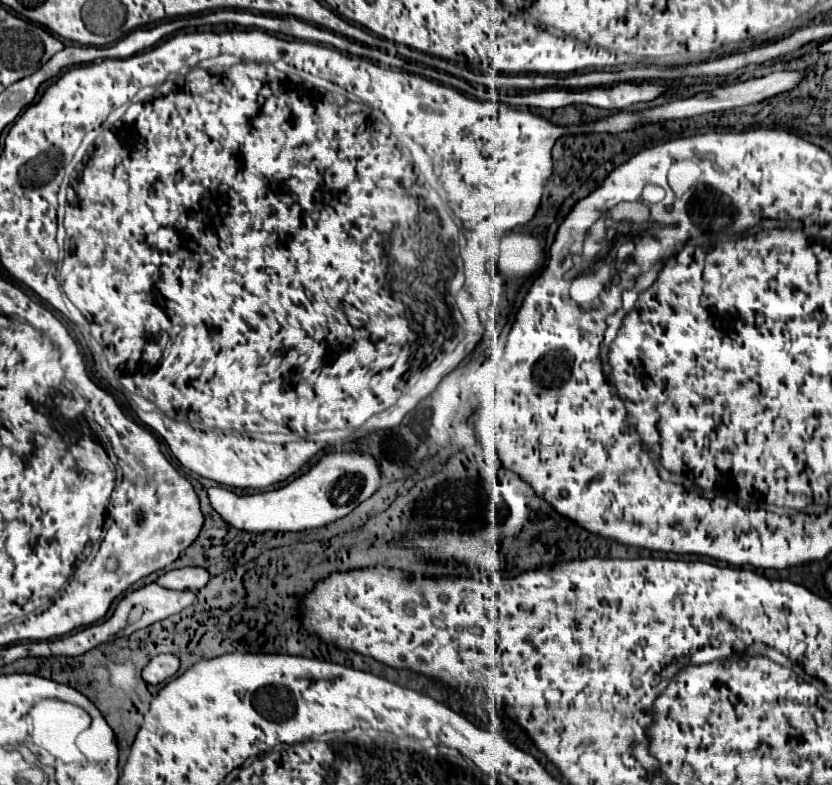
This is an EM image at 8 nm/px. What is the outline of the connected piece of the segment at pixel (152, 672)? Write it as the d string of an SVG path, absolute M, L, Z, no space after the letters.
M156 655L142 669L142 679L144 679L146 685L160 685L166 679L174 677L178 667L180 667L178 657L174 657L174 655Z

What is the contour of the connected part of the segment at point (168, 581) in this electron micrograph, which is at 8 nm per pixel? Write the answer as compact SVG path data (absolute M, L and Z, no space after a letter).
M184 567L184 569L174 569L174 571L160 575L154 583L166 589L172 589L172 591L182 591L182 589L198 591L208 581L210 581L210 575L204 567Z

